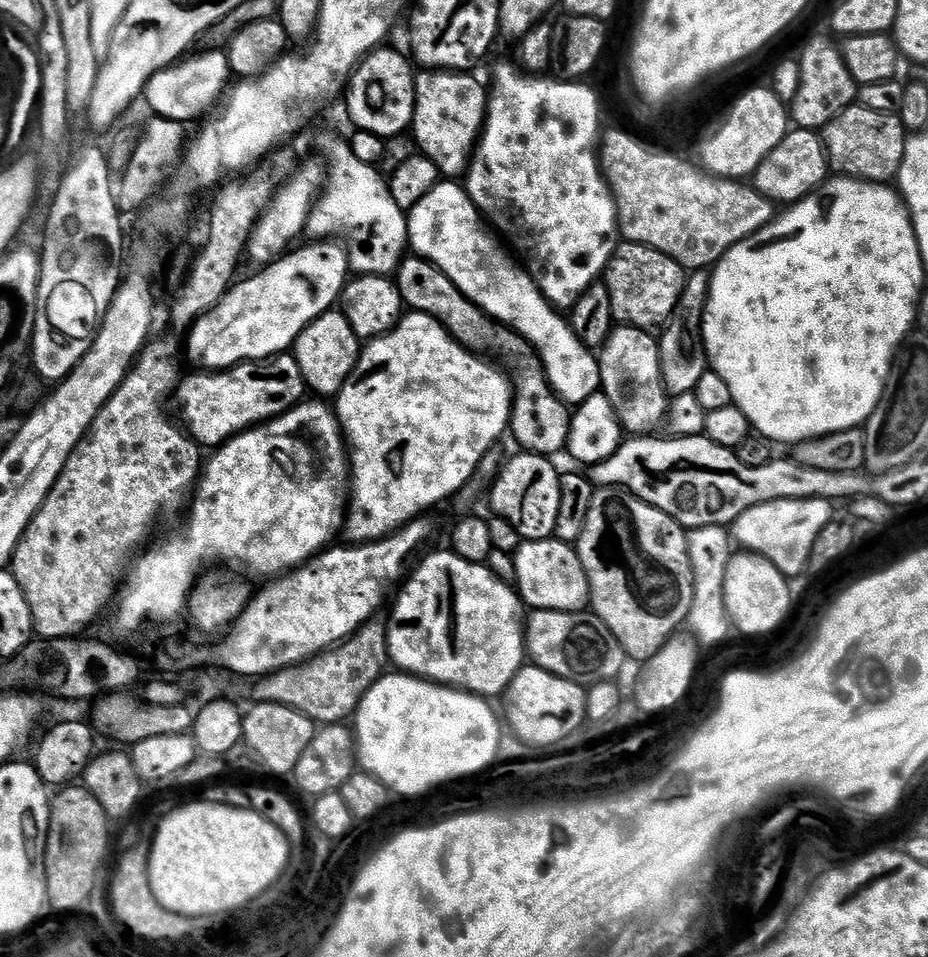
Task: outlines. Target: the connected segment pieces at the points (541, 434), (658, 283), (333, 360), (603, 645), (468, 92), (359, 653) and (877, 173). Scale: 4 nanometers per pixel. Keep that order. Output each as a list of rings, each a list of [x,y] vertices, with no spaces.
[[[411,256],[401,260],[400,267],[394,273],[394,283],[401,301],[411,311],[425,312],[435,318],[469,352],[499,365],[512,387],[510,436],[524,447],[521,449],[525,453],[549,458],[563,453],[570,438],[572,412],[569,405],[552,391],[548,373],[544,371],[540,355],[532,348],[530,341],[519,336],[513,328],[496,323],[473,300],[466,299],[462,290],[458,290],[446,274],[436,269],[435,263],[428,261],[427,264]]]
[[[621,243],[602,277],[603,284],[609,288],[613,321],[620,326],[645,330],[667,325],[678,306],[678,298],[682,298],[685,279],[686,270],[674,258],[650,246]]]
[[[340,310],[324,312],[317,320],[308,323],[294,345],[294,355],[302,370],[304,383],[311,391],[313,388],[320,398],[332,398],[339,394],[344,383],[350,378],[361,351],[361,340],[354,334],[350,322]]]
[[[541,608],[529,611],[524,626],[524,646],[526,656],[535,667],[546,670],[555,676],[566,678],[570,682],[581,686],[603,684],[617,679],[616,675],[626,665],[626,657],[618,638],[610,634],[606,622],[602,622],[596,613],[591,610],[578,612],[559,612],[558,610],[542,610]]]
[[[424,70],[416,78],[416,109],[410,129],[416,147],[434,166],[438,166],[441,177],[460,178],[468,171],[474,149],[482,135],[486,113],[488,111],[489,93],[472,74],[450,72],[447,70]]]
[[[383,623],[362,625],[353,636],[319,656],[313,656],[293,668],[283,668],[261,676],[252,688],[252,700],[258,704],[284,704],[310,718],[317,725],[327,726],[347,721],[359,708],[364,695],[385,675],[389,667],[388,629]]]
[[[857,102],[822,129],[822,139],[828,166],[833,173],[849,176],[852,180],[888,184],[899,177],[908,136],[899,115],[877,114]]]

